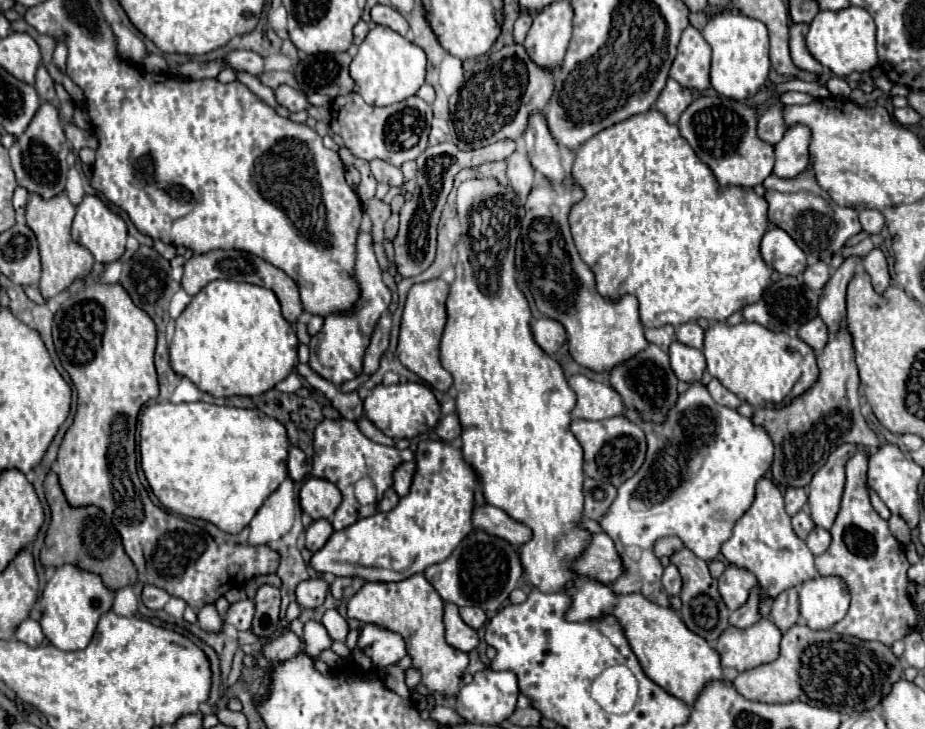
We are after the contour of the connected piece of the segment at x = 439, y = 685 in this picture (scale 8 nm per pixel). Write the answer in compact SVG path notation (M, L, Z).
M422 573L398 583L364 583L364 587L348 601L348 617L358 619L360 623L374 623L404 637L406 651L412 657L412 669L422 675L422 685L430 693L454 699L460 691L460 677L468 667L468 655L452 649L444 641L442 613L444 603Z

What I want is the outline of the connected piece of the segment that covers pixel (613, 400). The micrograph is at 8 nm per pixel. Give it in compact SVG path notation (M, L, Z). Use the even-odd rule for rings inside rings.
M572 375L568 379L568 385L574 389L578 397L576 407L572 409L574 419L600 421L600 419L622 415L624 409L622 397L610 385L592 381L584 375Z

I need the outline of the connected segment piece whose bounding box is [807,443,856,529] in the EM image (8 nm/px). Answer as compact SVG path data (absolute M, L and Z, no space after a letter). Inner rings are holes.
M852 443L840 445L830 455L830 461L826 461L822 469L818 469L814 481L810 481L807 487L807 504L812 521L822 529L830 529L840 511L840 501L844 491L844 463L854 453L856 453L856 445Z

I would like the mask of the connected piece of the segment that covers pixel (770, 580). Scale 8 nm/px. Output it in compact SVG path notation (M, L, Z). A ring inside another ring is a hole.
M766 477L758 481L756 499L752 507L742 515L742 519L734 525L732 537L722 545L722 555L728 563L754 573L772 599L786 589L800 587L804 581L818 577L814 555L792 531L790 515L784 509L784 497L780 495L778 487Z

